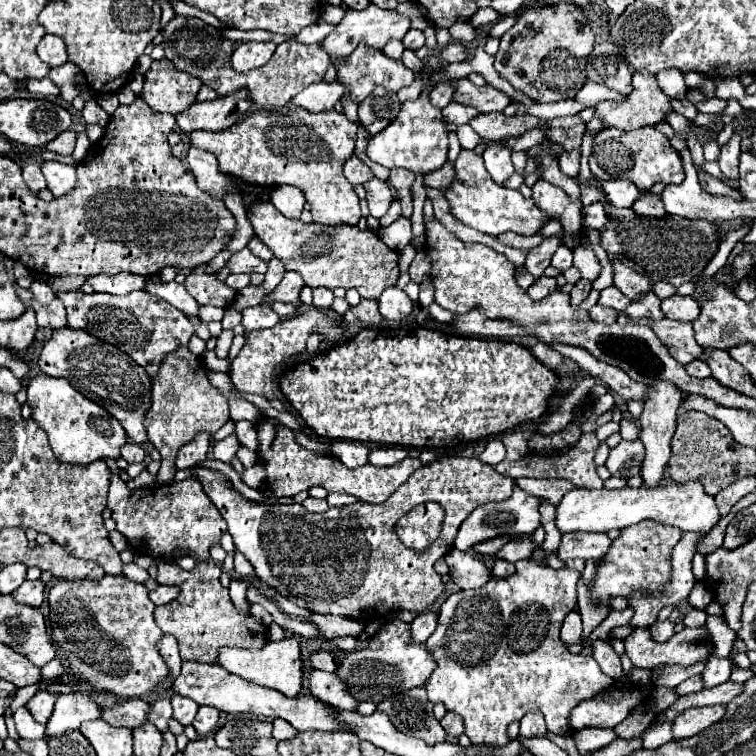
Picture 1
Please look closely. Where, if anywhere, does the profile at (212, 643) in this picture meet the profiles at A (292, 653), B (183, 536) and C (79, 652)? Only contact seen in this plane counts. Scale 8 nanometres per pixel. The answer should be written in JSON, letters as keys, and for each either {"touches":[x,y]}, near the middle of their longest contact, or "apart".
{"A":{"touches":[239,647]},"B":{"touches":[166,560]},"C":{"touches":[155,621]}}

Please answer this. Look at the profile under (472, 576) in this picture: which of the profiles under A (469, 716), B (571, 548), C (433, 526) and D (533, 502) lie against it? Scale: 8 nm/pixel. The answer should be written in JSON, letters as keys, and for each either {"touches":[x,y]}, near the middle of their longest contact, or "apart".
{"A":{"touches":[477,587]},"B":"apart","C":"apart","D":{"touches":[461,550]}}

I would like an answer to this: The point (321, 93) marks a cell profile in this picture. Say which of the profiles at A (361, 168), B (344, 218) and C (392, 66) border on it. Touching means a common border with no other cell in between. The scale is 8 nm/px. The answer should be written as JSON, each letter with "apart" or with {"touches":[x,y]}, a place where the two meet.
{"A":"apart","B":{"touches":[310,110]},"C":{"touches":[342,83]}}

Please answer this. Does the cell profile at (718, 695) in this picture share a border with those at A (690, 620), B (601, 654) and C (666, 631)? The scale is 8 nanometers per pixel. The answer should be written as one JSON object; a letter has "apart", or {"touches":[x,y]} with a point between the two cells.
{"A":"apart","B":"apart","C":"apart"}

